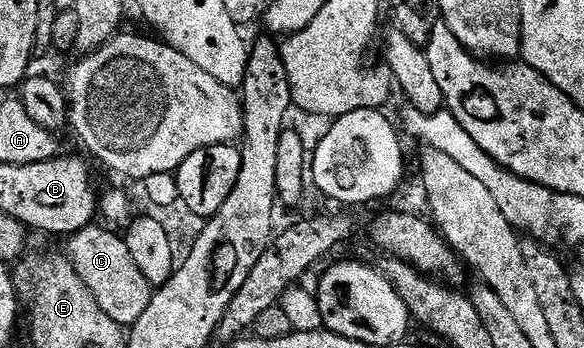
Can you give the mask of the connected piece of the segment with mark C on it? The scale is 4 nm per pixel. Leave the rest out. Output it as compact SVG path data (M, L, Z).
M96 226L83 227L82 230L67 236L66 254L78 277L82 277L86 289L90 289L94 301L98 301L102 313L106 313L106 317L128 329L138 321L138 317L142 317L142 313L146 313L146 305L150 305L154 288L135 264L130 249L127 248L125 236L120 233L115 235L112 232L115 230L107 226Z

